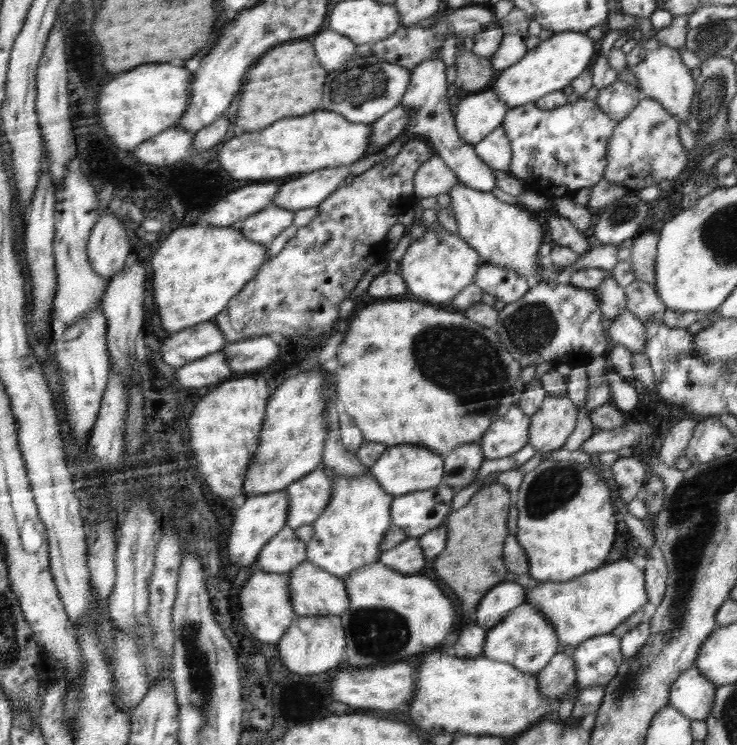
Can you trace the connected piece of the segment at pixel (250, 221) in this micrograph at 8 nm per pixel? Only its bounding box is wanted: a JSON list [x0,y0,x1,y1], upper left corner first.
[236,204,293,246]

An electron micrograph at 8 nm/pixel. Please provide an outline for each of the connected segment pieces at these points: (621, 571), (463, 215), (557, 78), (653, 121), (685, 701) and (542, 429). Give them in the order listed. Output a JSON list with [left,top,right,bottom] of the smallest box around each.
[[524,557,649,646],[448,181,544,282],[490,32,596,108],[604,97,686,192],[670,664,716,721],[529,394,577,452]]

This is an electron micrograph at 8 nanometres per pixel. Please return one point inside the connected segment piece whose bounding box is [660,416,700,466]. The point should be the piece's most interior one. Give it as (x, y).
(678, 436)

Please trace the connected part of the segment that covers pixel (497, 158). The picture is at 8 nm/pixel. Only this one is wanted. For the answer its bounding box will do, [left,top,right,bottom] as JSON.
[474,125,513,171]

